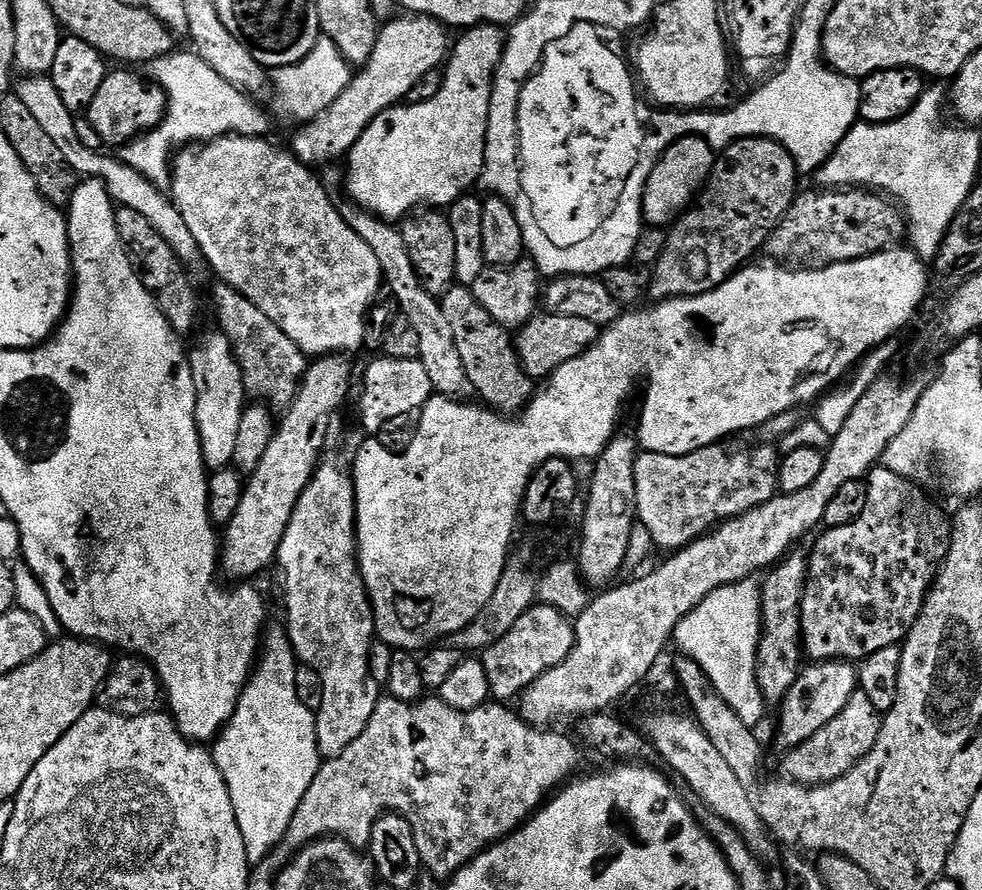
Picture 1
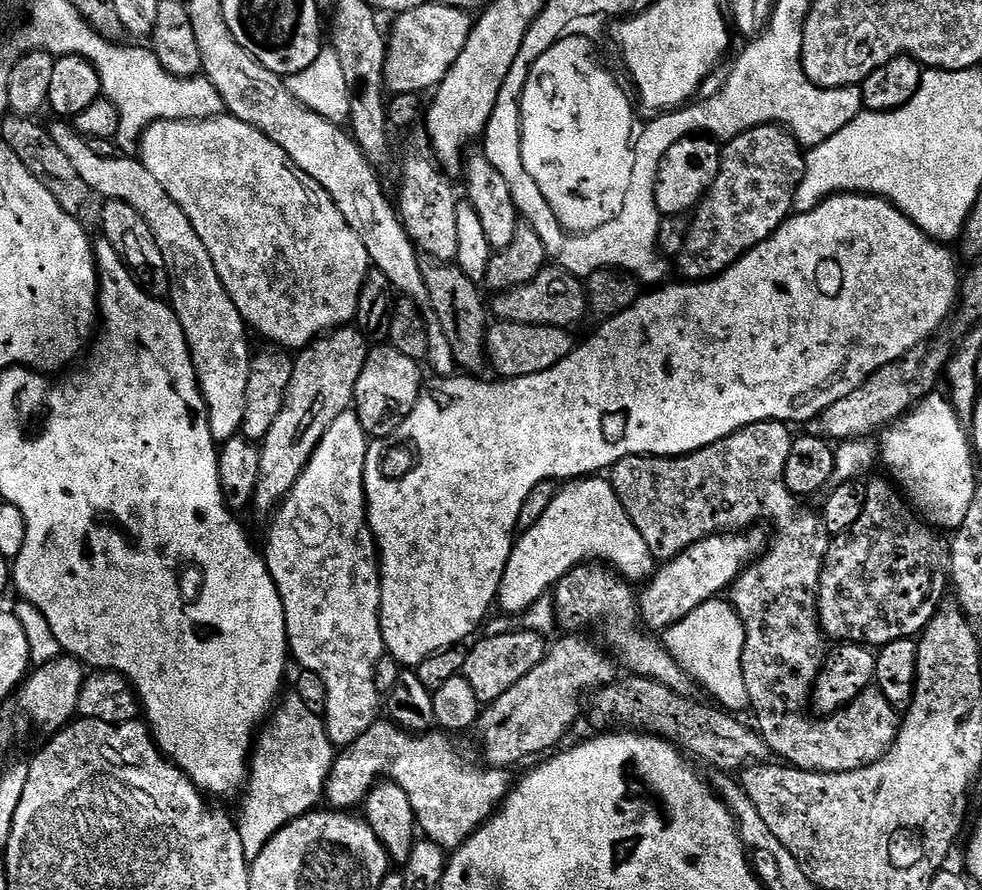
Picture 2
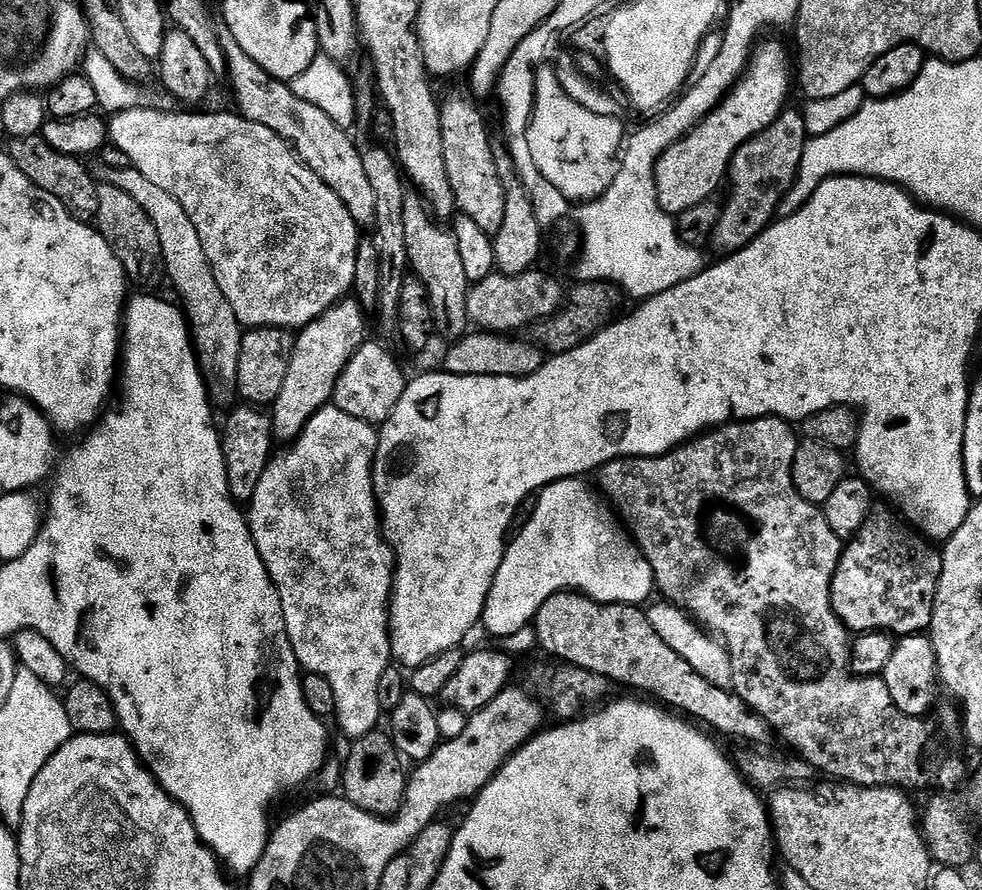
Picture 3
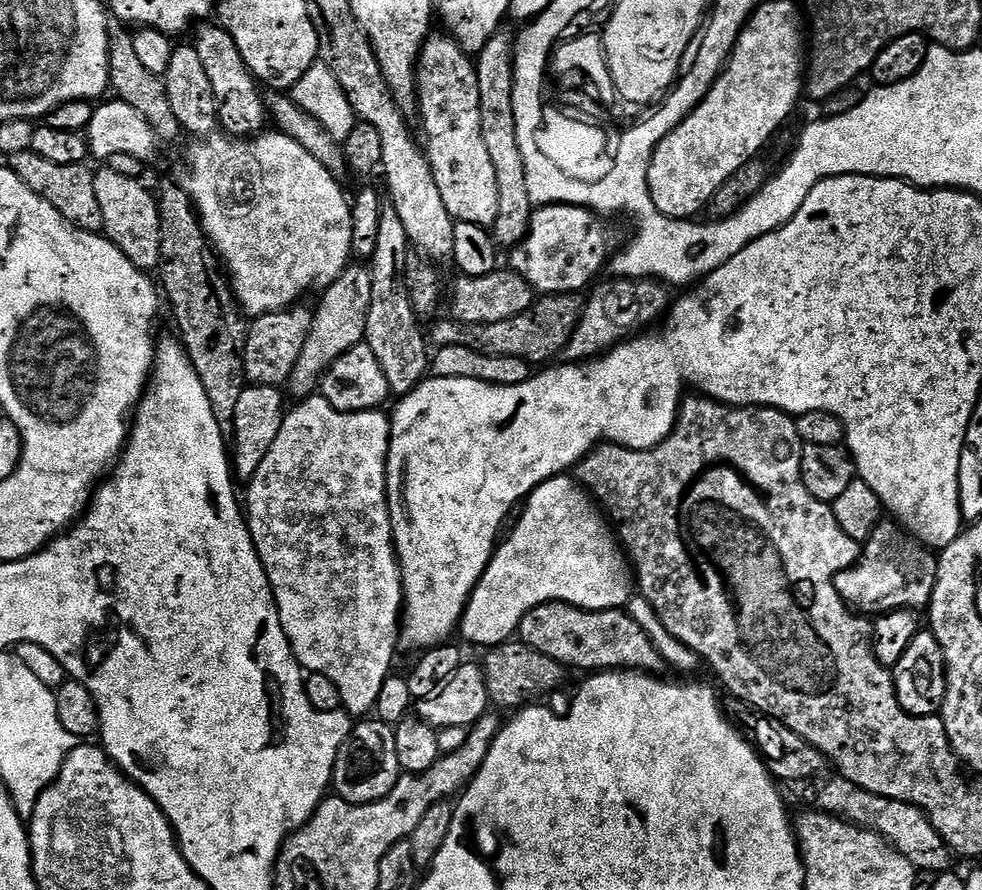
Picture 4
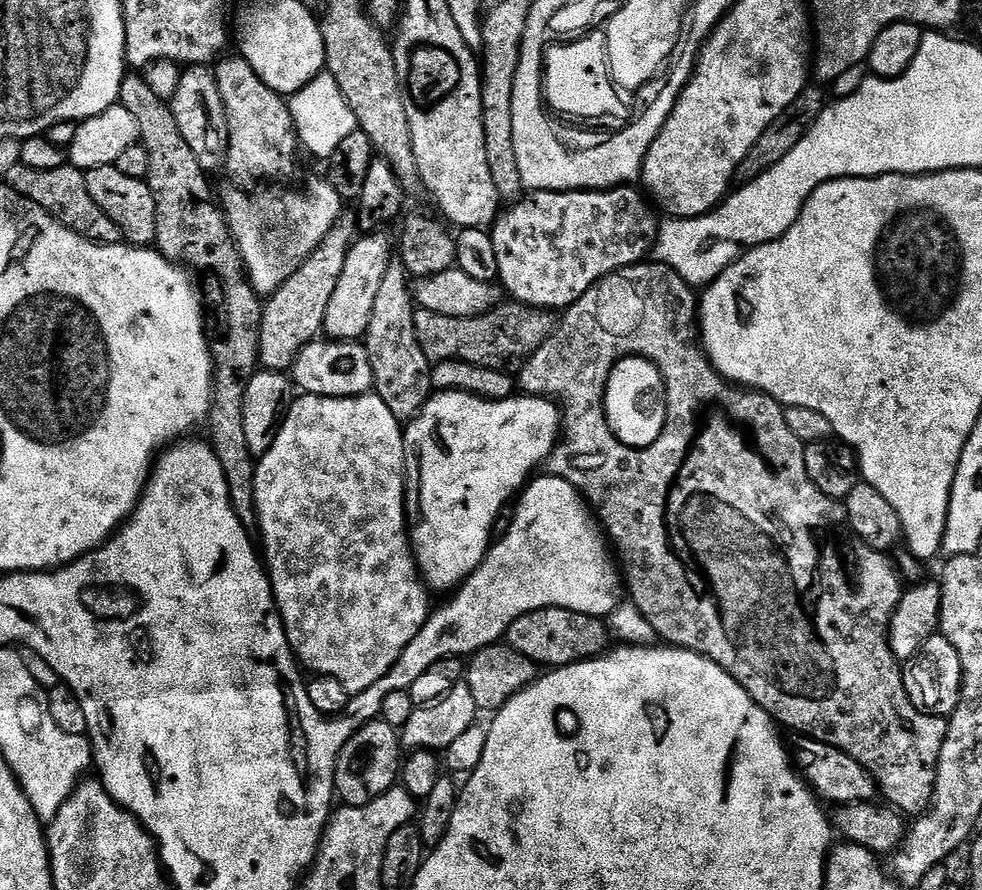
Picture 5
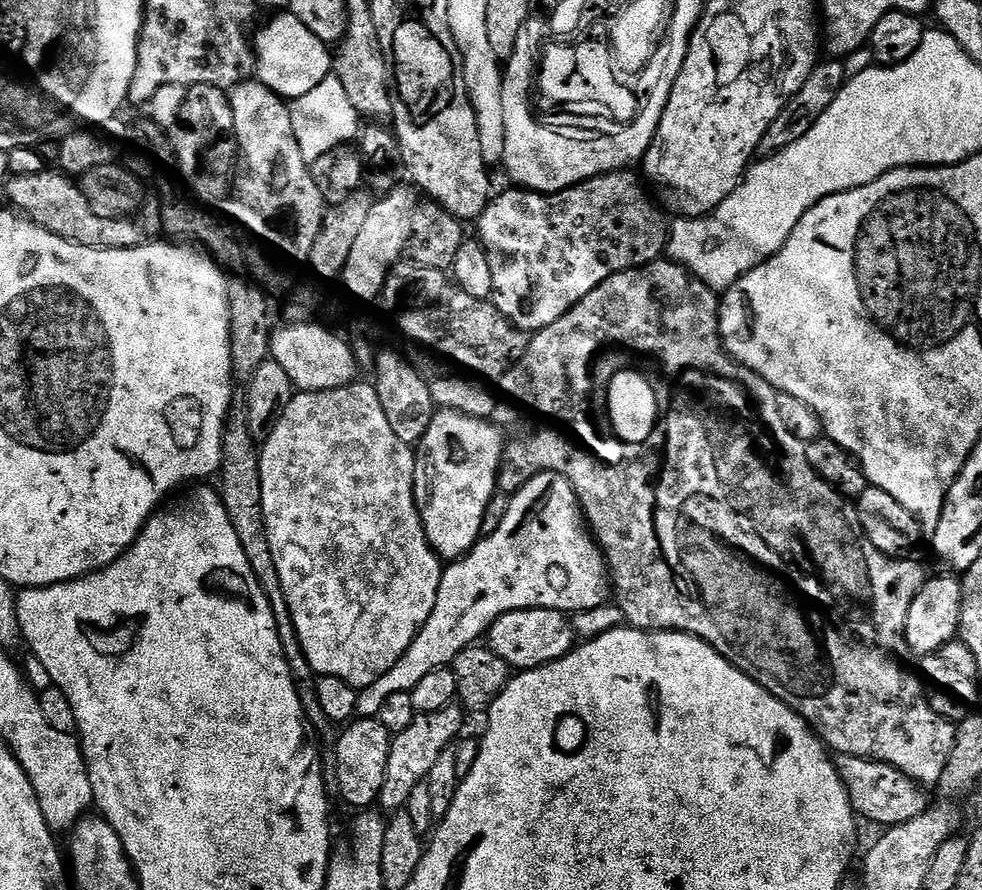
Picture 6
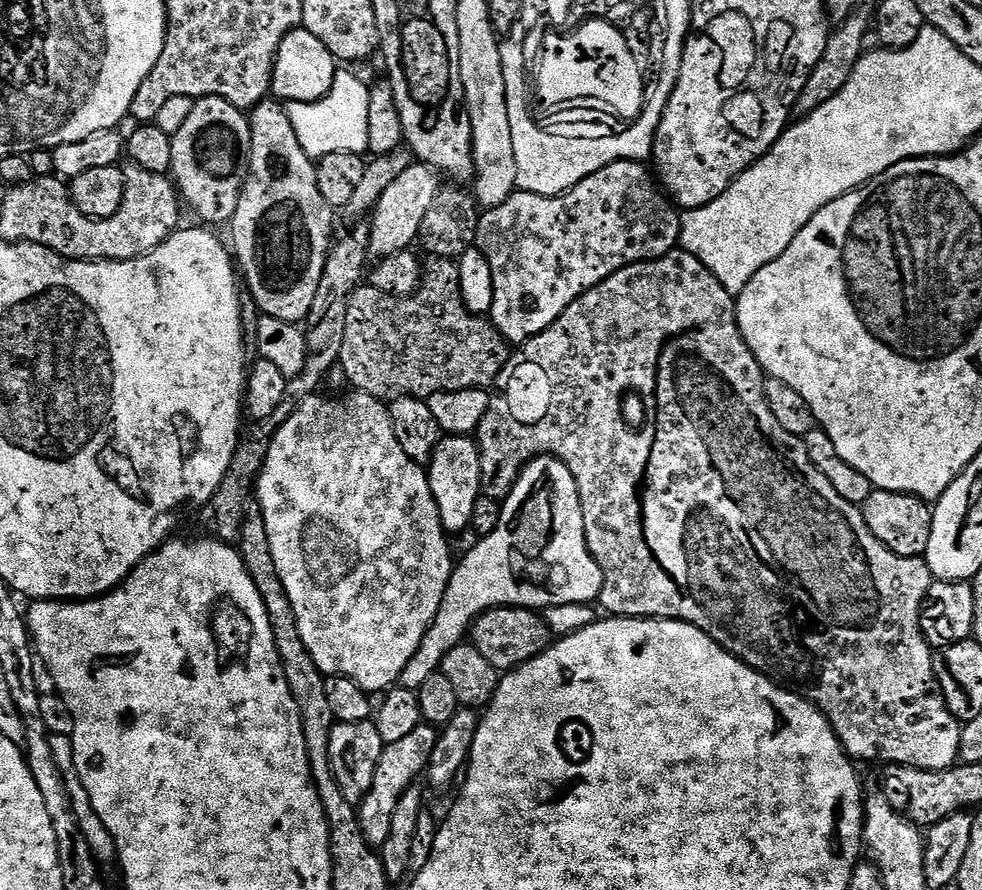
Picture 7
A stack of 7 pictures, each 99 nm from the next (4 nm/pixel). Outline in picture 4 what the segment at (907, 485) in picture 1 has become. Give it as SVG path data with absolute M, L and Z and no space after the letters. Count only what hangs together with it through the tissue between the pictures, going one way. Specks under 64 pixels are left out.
M882 522L870 534L868 540L863 541L860 549L860 559L845 572L836 575L836 589L849 608L860 614L883 614L885 612L898 612L901 610L927 609L932 602L934 586L938 578L938 559L935 551L923 547L915 536L904 531L899 523Z

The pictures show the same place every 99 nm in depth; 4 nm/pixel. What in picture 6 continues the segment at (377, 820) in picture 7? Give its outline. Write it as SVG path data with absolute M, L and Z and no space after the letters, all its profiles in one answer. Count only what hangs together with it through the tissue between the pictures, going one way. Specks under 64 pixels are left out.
M460 706L434 710L434 714L418 714L414 722L406 726L406 730L393 735L390 758L386 762L386 782L382 782L378 801L379 807L385 813L393 814L403 809L410 798L410 790L427 781L430 769L441 756L442 750L457 743L456 735L464 728L464 716L466 717L465 709Z

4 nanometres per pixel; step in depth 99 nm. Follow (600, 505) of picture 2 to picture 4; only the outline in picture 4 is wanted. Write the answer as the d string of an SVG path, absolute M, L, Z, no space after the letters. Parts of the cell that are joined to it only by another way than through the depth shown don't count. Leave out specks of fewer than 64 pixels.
M571 475L556 476L540 484L527 497L523 508L524 513L512 537L492 553L492 561L468 599L464 617L460 619L459 635L464 635L472 644L481 644L484 650L509 643L517 635L522 618L543 604L559 602L591 612L605 612L611 608L623 609L634 595L634 569L615 531L597 501Z

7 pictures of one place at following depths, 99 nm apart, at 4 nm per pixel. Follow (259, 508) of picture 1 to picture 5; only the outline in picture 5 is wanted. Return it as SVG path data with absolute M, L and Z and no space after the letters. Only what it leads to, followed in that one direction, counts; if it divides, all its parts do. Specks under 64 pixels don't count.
M364 234L357 239L346 254L346 266L342 266L342 278L330 297L330 307L326 309L323 335L330 340L363 341L370 326L370 314L374 314L374 301L382 286L382 278L388 263L394 258L394 244L384 234Z

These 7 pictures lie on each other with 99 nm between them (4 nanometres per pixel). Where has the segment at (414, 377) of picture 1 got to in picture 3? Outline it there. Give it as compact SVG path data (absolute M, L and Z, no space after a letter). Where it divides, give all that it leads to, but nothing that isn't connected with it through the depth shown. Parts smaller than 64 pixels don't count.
M372 338L365 339L362 347L350 358L346 370L336 383L336 389L331 403L338 410L350 414L350 418L358 418L373 426L382 426L394 414L394 406L398 406L398 398L402 398L406 375L400 369L400 364L380 344L375 344Z

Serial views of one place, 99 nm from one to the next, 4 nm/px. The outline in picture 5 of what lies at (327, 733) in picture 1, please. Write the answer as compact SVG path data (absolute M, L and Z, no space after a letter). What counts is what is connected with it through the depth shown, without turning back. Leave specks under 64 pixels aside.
M375 394L350 398L297 395L284 416L278 438L274 438L274 446L259 457L256 466L256 523L258 533L264 539L262 556L266 561L268 579L272 582L272 597L276 599L276 608L288 635L288 645L297 661L307 671L309 668L312 674L338 679L350 694L374 686L374 682L378 682L378 678L382 678L392 669L394 662L398 662L402 650L414 642L430 615L430 592L420 575L420 567L412 555L412 542L408 538L408 513L404 511L404 428L401 420L394 418L386 402Z

